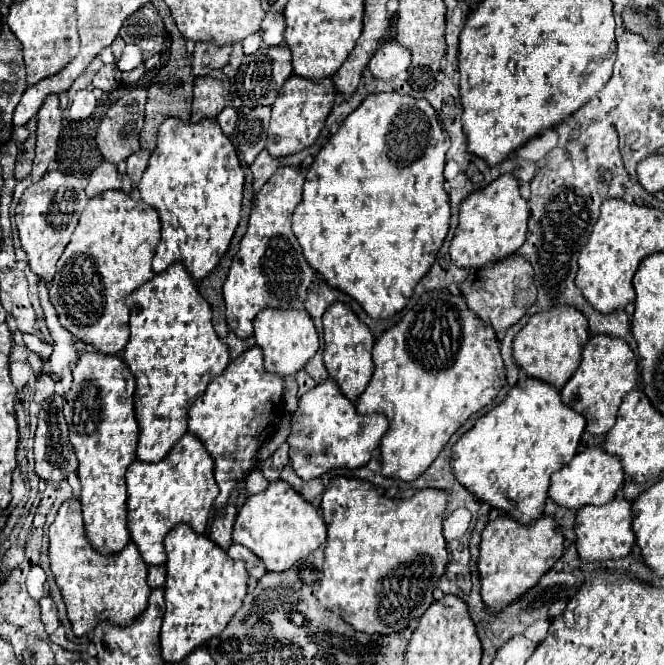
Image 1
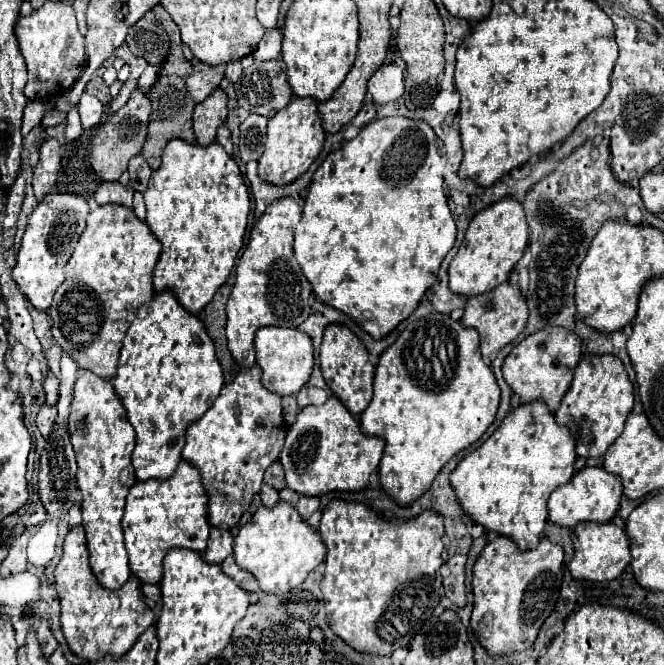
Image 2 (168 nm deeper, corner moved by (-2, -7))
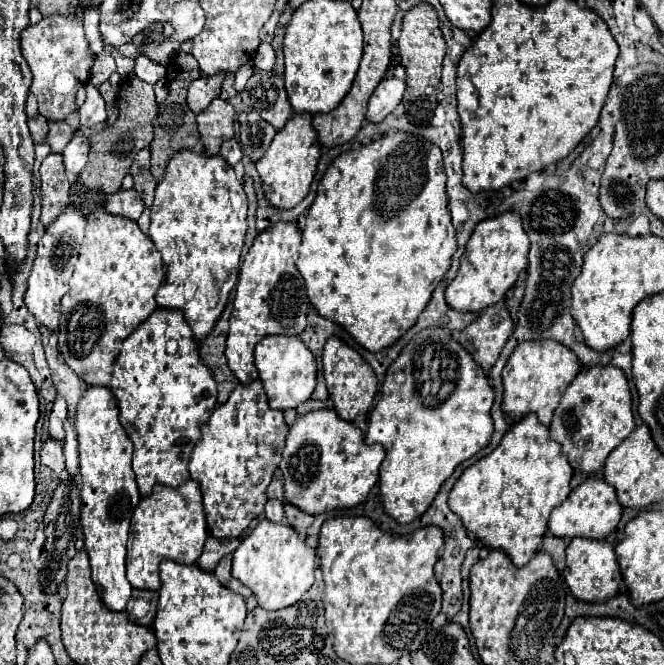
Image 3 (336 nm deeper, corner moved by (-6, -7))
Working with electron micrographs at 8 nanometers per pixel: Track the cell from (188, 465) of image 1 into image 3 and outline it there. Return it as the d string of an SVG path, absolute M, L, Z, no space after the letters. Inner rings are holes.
M188 479L178 489L156 485L152 495L140 499L132 515L128 557L126 557L126 579L134 589L158 591L160 589L158 565L164 559L178 561L184 565L196 563L198 555L202 553L206 537L208 537L208 529L202 509L202 493L200 487L196 487L196 481Z

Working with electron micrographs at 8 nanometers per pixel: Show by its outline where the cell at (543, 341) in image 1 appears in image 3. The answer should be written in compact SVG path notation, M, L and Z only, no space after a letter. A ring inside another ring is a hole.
M550 339L520 343L520 347L516 347L508 357L508 363L502 371L502 385L504 385L502 411L514 421L520 421L522 417L534 413L538 415L540 423L548 427L552 421L552 413L558 407L566 387L578 375L580 369L582 367L576 355L562 343Z

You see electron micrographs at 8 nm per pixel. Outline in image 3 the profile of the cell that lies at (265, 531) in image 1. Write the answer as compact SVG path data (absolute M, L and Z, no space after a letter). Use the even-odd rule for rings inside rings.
M264 519L248 537L240 541L240 547L234 551L232 575L244 583L258 601L258 607L266 611L280 611L296 601L312 587L314 569L320 565L316 551L308 549L300 535L282 523L272 523Z

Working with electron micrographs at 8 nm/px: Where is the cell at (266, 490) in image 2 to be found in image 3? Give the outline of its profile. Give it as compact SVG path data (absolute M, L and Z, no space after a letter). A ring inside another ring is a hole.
M268 499L266 509L264 509L264 515L272 523L280 523L284 519L284 503L278 501L278 499Z

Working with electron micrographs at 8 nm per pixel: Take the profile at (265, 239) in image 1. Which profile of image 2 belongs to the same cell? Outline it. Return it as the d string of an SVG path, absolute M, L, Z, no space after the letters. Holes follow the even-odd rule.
M282 197L272 201L258 223L250 231L248 247L244 249L238 267L236 281L226 303L226 337L232 357L240 367L254 365L254 335L258 327L298 327L310 315L312 287L304 277L294 251L294 227L302 217L302 203L298 197Z

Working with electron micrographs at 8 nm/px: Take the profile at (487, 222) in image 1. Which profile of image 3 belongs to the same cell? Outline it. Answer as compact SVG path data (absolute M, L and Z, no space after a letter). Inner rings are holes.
M508 211L494 219L478 223L472 237L468 239L458 275L446 287L446 303L454 311L470 311L470 313L478 313L486 307L502 303L506 291L516 283L518 275L526 269L528 251L530 251L530 239L522 229L522 221L516 211Z

